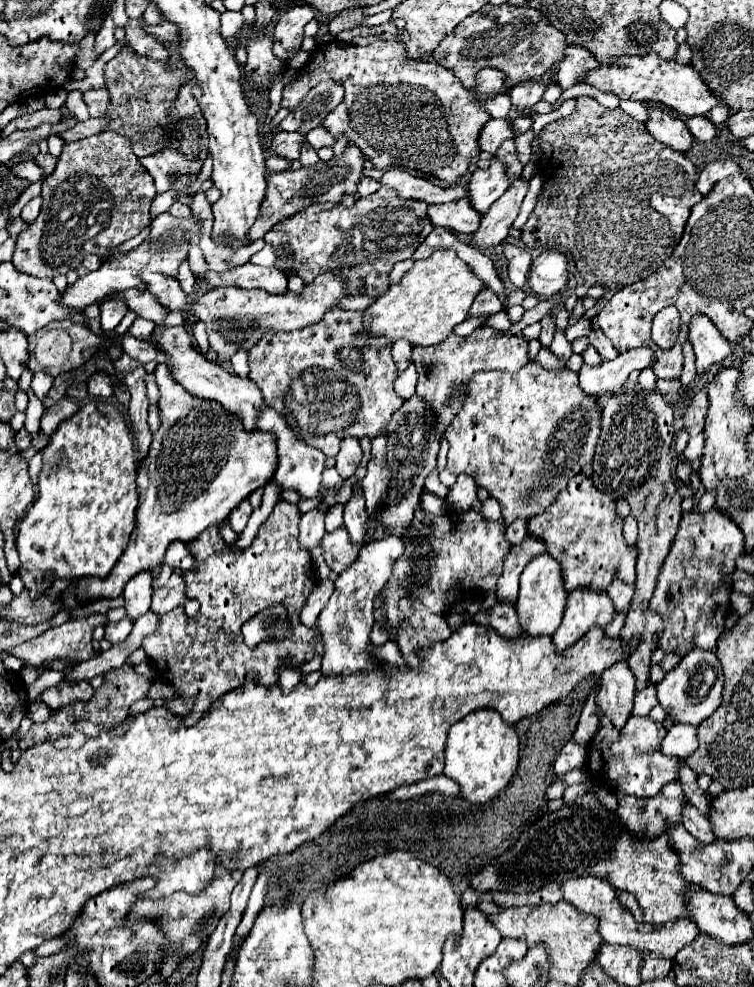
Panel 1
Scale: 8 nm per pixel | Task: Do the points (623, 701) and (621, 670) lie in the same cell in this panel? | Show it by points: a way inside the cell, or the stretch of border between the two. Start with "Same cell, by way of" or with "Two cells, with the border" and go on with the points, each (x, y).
Same cell, by way of (628, 686)

